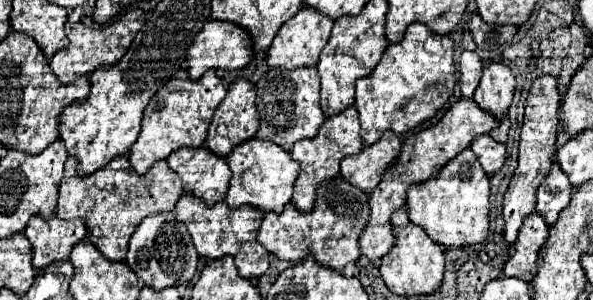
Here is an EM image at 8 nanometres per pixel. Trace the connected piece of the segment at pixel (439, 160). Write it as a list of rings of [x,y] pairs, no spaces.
[[[460,99],[452,105],[452,109],[446,111],[446,115],[432,127],[408,137],[404,141],[400,159],[386,171],[382,177],[382,183],[370,193],[370,223],[360,235],[360,249],[362,255],[366,255],[370,261],[382,259],[392,247],[394,247],[394,235],[392,235],[392,223],[390,217],[394,211],[402,209],[406,205],[406,185],[418,185],[438,175],[438,171],[448,163],[448,159],[456,157],[464,149],[470,147],[474,137],[486,135],[496,127],[496,119],[488,115],[486,111],[480,111],[472,99]]]

